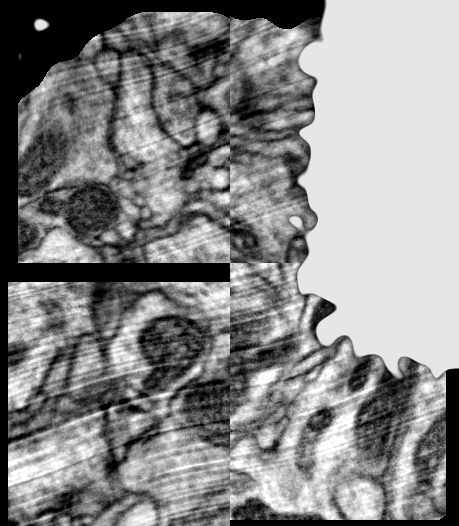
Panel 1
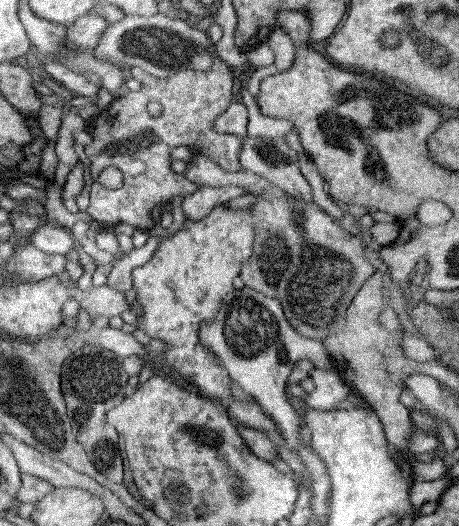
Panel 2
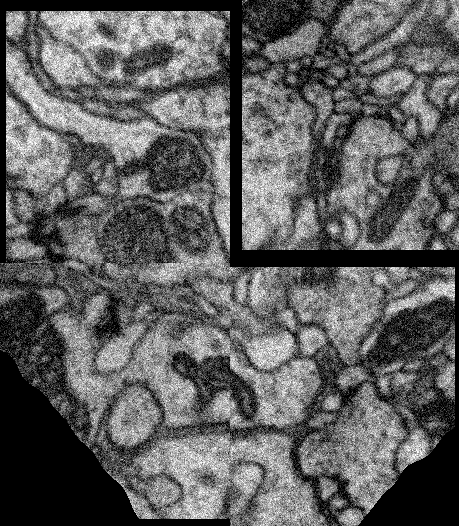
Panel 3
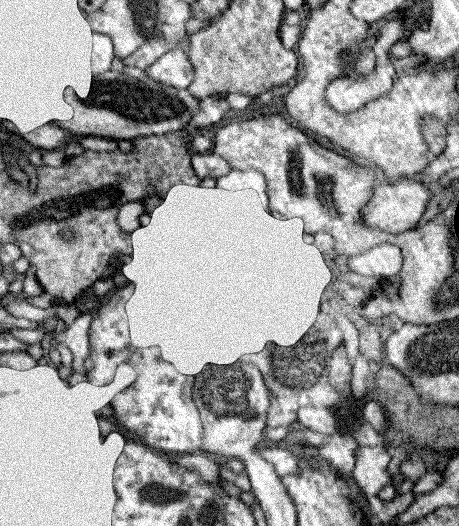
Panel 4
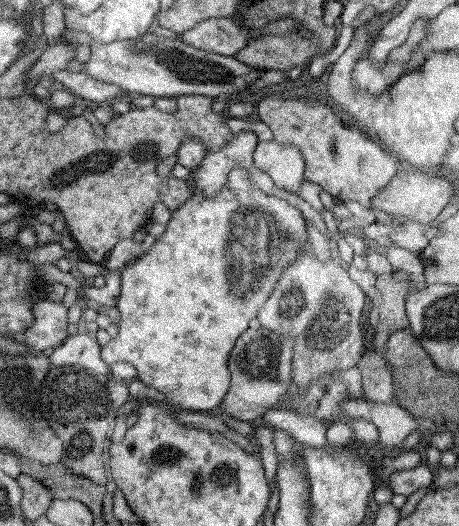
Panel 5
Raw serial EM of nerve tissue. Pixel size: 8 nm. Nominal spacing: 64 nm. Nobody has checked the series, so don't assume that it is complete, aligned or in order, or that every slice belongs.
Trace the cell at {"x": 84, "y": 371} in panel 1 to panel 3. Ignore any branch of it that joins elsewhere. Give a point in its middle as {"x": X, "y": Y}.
{"x": 266, "y": 149}

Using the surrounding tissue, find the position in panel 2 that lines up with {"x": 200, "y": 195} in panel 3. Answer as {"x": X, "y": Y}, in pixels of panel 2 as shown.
{"x": 250, "y": 285}

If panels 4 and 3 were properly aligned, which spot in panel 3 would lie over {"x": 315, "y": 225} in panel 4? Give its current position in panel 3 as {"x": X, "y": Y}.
{"x": 190, "y": 341}

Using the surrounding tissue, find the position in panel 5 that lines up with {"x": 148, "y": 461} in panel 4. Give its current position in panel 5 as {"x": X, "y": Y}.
{"x": 169, "y": 419}

